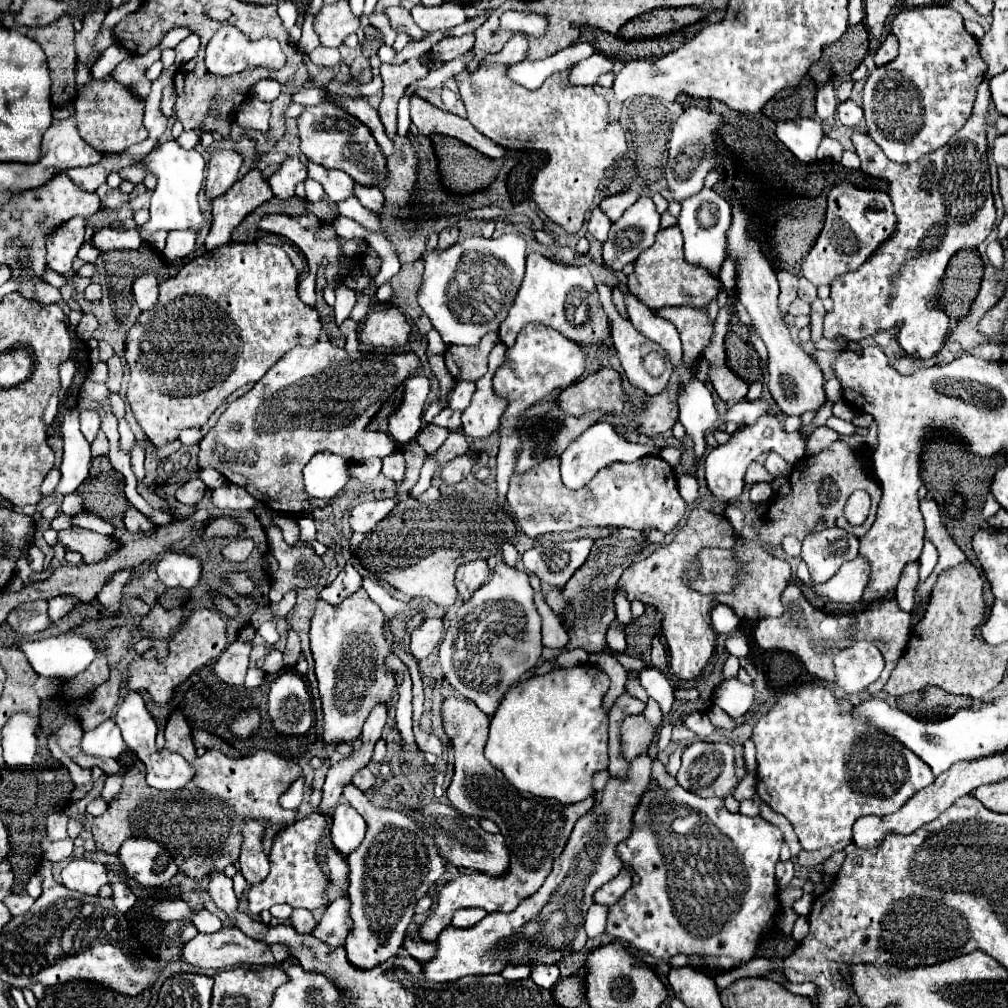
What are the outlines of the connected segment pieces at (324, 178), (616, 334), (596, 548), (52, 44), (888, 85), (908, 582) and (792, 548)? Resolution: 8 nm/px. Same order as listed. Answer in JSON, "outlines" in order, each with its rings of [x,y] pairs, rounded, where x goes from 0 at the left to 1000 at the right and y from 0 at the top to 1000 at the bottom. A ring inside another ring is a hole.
{"outlines":[[[[306,161],[304,171],[306,171],[306,177],[310,177],[321,185],[321,190],[329,200],[337,200],[337,198],[349,194],[349,185],[353,181],[345,173],[341,173],[337,169],[325,169],[312,161]]],[[[593,282],[593,292],[595,292],[595,300],[597,300],[601,312],[603,312],[605,317],[607,317],[607,337],[609,337],[609,343],[611,343],[611,347],[613,347],[613,355],[615,355],[615,361],[617,361],[617,365],[619,365],[619,369],[621,369],[623,379],[625,379],[629,385],[633,385],[633,387],[637,387],[637,389],[641,389],[641,391],[655,391],[655,389],[661,385],[663,375],[665,375],[665,371],[667,371],[667,361],[663,359],[663,351],[657,347],[655,341],[649,341],[649,339],[643,337],[641,333],[633,331],[633,327],[629,327],[627,321],[611,310],[611,306],[609,306],[609,302],[607,302],[607,288],[605,288],[601,282]],[[645,349],[655,349],[655,351],[659,351],[659,355],[661,355],[661,367],[659,367],[653,375],[645,373],[645,371],[641,369],[639,361],[637,361],[639,353],[645,351]]],[[[611,526],[601,534],[593,534],[587,540],[587,548],[581,556],[581,560],[567,571],[567,575],[563,575],[562,583],[562,591],[567,593],[565,595],[565,603],[571,609],[571,619],[563,625],[565,637],[562,643],[569,645],[569,643],[577,643],[583,649],[587,647],[597,647],[601,641],[601,625],[605,621],[605,617],[611,613],[611,603],[609,603],[609,583],[613,579],[615,569],[627,560],[627,552],[631,552],[631,548],[641,546],[643,538],[637,532],[637,528],[631,526]]],[[[62,16],[56,22],[42,28],[28,28],[26,36],[40,44],[48,56],[50,77],[52,77],[52,101],[69,101],[69,79],[73,79],[75,52],[73,52],[73,32],[71,18]]],[[[937,6],[895,8],[885,22],[885,34],[891,38],[893,54],[879,65],[869,67],[855,89],[855,109],[861,123],[861,133],[875,151],[891,163],[903,163],[935,147],[962,117],[968,99],[968,89],[978,75],[978,62],[970,54],[968,38],[956,28],[954,16]]],[[[912,558],[900,560],[895,565],[891,583],[889,583],[889,597],[897,607],[905,607],[905,599],[907,599],[907,585],[912,578]]],[[[780,532],[780,534],[776,536],[776,546],[778,546],[782,552],[794,554],[794,538],[792,538],[788,532]]]]}

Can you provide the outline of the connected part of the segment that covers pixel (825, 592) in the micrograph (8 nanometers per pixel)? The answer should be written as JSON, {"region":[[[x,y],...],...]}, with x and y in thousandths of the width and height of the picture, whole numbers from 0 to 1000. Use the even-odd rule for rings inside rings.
{"region":[[[849,552],[843,558],[837,558],[835,563],[817,579],[808,581],[813,591],[821,591],[829,599],[851,597],[855,587],[863,575],[863,563],[859,563],[859,556]]]}

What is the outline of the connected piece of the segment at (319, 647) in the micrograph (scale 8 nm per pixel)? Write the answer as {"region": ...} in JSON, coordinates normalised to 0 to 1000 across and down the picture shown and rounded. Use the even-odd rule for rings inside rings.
{"region":[[[361,583],[353,585],[351,589],[347,589],[343,595],[339,595],[333,601],[321,595],[315,595],[313,599],[313,607],[310,613],[310,623],[308,623],[308,643],[313,657],[315,683],[317,683],[319,702],[321,702],[321,736],[323,738],[333,740],[339,736],[353,734],[359,726],[359,718],[365,712],[367,704],[373,698],[381,698],[381,690],[389,690],[389,683],[393,681],[393,675],[385,673],[387,665],[383,663],[383,653],[389,649],[381,629],[383,617],[385,617],[383,609],[377,605],[373,597],[365,593]],[[343,641],[365,641],[365,643],[361,649],[343,649]]]}

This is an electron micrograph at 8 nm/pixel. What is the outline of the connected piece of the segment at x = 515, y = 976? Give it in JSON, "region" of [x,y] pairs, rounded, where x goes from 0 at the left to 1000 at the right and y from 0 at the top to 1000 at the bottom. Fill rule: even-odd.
{"region":[[[506,956],[506,960],[498,962],[498,968],[504,972],[518,972],[518,970],[526,970],[526,964],[524,964],[524,958],[508,958]]]}

